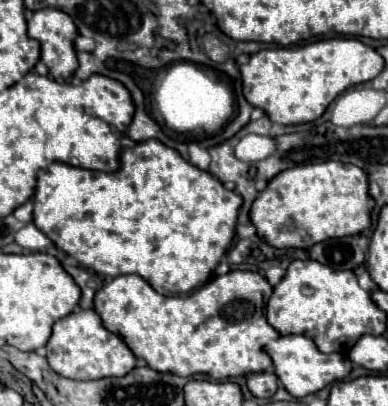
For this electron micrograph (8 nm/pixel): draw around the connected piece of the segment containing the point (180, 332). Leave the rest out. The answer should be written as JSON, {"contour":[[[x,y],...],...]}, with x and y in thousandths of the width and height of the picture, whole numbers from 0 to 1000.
{"contour":[[[595,665],[575,680],[554,680],[508,709],[492,729],[420,729],[405,724],[379,690],[353,675],[302,680],[281,690],[245,724],[245,768],[260,778],[265,803],[312,828],[332,862],[379,892],[384,906],[405,916],[446,916],[456,926],[534,921],[554,936],[580,936],[601,926],[631,926],[657,916],[683,916],[698,906],[698,882],[678,867],[678,852],[719,828],[709,808],[688,798],[683,749],[704,719],[698,700],[662,670]]]}

